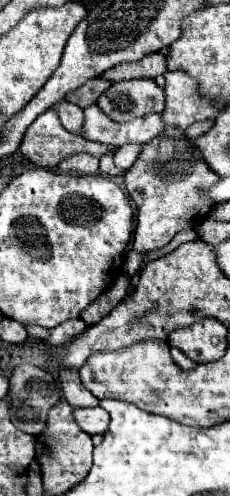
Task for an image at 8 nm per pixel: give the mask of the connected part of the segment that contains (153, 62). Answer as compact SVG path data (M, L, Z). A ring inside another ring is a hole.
M151 54L139 62L133 64L121 64L115 68L109 68L101 74L105 80L129 80L129 78L155 78L159 74L167 72L167 60L163 54Z

